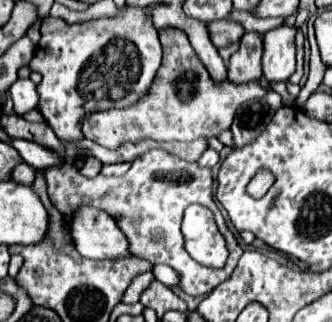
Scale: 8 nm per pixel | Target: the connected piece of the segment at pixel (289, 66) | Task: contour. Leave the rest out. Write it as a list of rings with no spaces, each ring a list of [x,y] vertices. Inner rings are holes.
[[[283,24],[275,30],[269,30],[263,40],[263,76],[269,82],[287,82],[295,72],[295,28]]]

